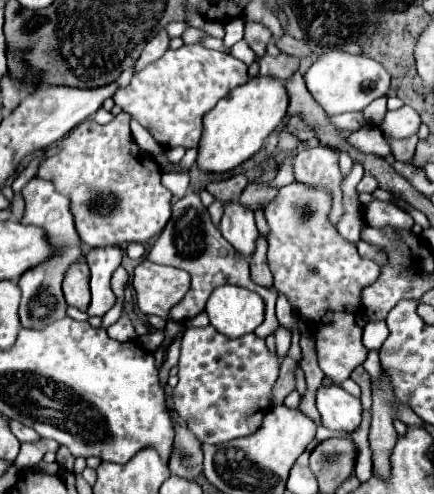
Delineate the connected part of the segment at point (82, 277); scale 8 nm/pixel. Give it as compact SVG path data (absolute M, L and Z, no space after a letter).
M74 262L70 270L66 270L66 278L62 282L62 292L68 306L74 306L82 312L88 310L90 304L90 268L86 262Z

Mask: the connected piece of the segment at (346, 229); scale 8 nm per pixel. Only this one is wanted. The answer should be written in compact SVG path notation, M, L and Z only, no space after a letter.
M354 164L352 172L342 180L342 192L344 192L344 216L342 220L338 222L338 232L342 238L346 238L348 242L358 242L360 240L360 230L364 226L364 220L362 220L362 212L360 212L360 202L358 202L358 192L356 192L356 184L358 180L354 178L362 178L364 174L364 168L362 164Z

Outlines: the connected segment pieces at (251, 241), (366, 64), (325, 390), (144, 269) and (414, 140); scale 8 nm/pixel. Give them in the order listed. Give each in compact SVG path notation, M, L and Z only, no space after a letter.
M240 202L224 204L220 232L244 258L250 258L250 254L254 254L254 246L258 240L254 212L240 206Z
M330 50L314 60L304 74L306 86L314 100L324 108L328 116L344 112L360 112L378 96L384 96L390 86L390 76L384 66L366 56L352 56L342 50Z
M320 386L316 390L316 408L322 416L322 426L330 430L354 432L360 426L360 400L350 396L342 386Z
M144 258L134 270L132 284L136 290L138 308L144 314L168 318L170 308L188 292L190 274L178 268L154 264Z
M410 136L410 138L404 138L404 140L388 140L388 144L390 144L396 160L400 160L404 164L412 164L414 150L416 150L416 144L418 144L418 136Z

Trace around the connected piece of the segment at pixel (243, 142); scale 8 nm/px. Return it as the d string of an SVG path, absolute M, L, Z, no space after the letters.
M266 76L250 78L234 94L222 98L204 118L204 130L198 144L196 164L204 172L228 172L252 158L264 144L266 136L278 128L288 108L288 94L282 82Z

